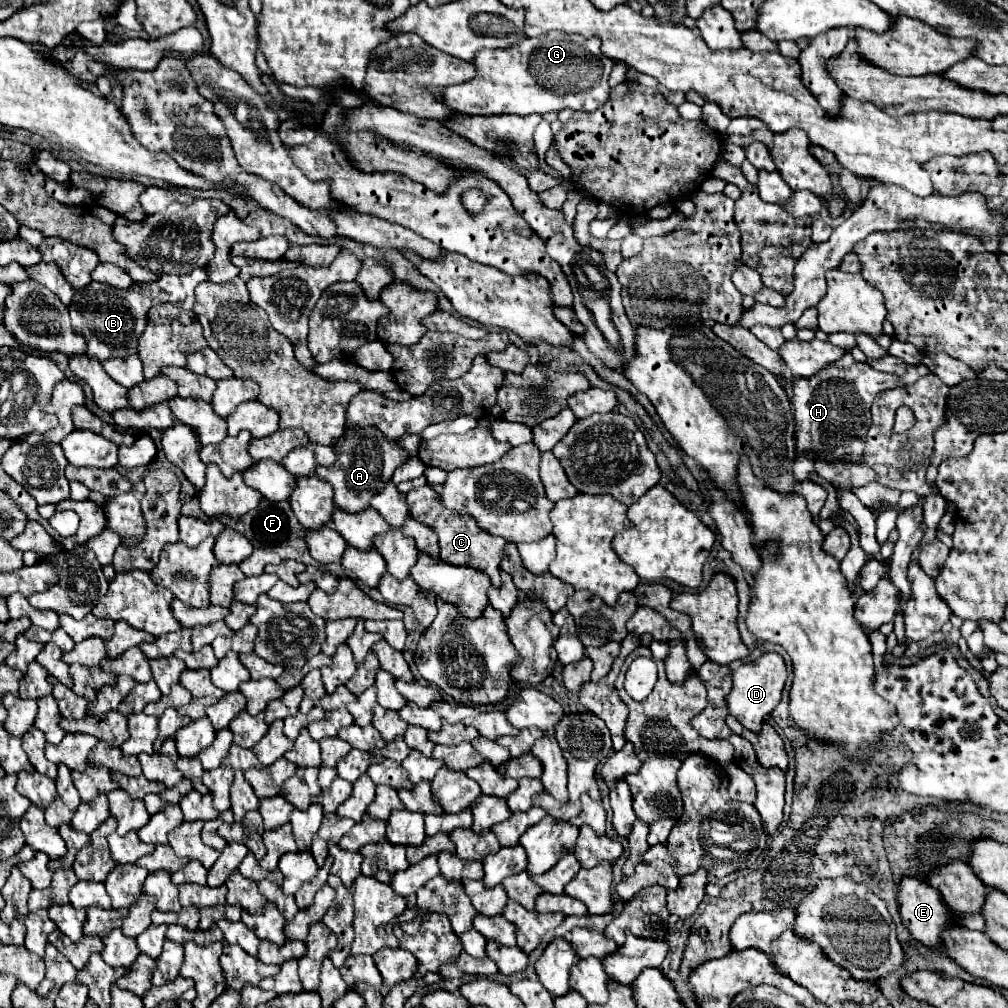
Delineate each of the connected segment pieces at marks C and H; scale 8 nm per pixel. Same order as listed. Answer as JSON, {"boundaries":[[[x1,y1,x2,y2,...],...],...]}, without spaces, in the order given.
{"boundaries":[[[421,486,421,488,413,488,407,494,407,506,409,512,415,520,421,520,425,524,429,524,429,528,433,528,439,536,439,558,443,562,449,564,469,564,473,568,481,568,493,582,493,586,501,586,501,576,499,576,499,564,501,564,501,556,503,556,503,538,493,538,487,532,481,532,481,528,477,528,477,522,473,520,473,516,461,516,457,512,449,512,449,508,445,508,439,502,439,494,431,488,431,486]],[[845,352,845,356,841,356,829,368,823,368,819,374,813,374,809,378,797,378,793,382,793,394,791,394,791,404,795,410,795,424,797,424,797,434,795,434,797,452,811,452,815,456,837,458,837,460,841,456,849,460,861,456,865,448,865,436,871,424,871,404,881,390,887,390,891,386,889,382,895,382,897,386,897,376,877,372,867,362,855,362,849,352]]]}

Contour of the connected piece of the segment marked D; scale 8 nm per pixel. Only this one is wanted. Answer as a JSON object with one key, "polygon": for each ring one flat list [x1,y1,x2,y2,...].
{"polygon":[[767,652,759,658,759,662,751,662,751,664,737,664,733,668,733,690,727,696,727,706,729,706,729,714,735,716,745,728,757,732,761,730,761,724,765,720,765,716,769,716,773,712,773,708,781,702,781,692,787,680,787,670,785,670,785,662,779,654,775,652]]}

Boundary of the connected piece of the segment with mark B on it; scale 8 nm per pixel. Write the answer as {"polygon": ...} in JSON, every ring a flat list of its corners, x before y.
{"polygon":[[195,268,191,274,185,276,163,274,163,278,159,278,157,282,131,284,125,290,101,282,91,282,89,286,77,290,69,304,73,330,87,340,87,356,95,356,99,362,115,356,135,354,141,328,145,328,145,312,153,304,163,304,163,302,169,302,183,310,191,310,195,304,193,290,197,284,205,280,207,280,207,270]]}

